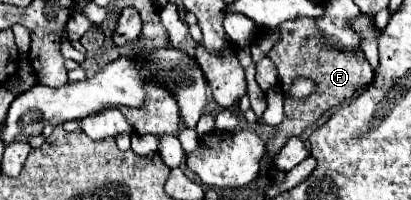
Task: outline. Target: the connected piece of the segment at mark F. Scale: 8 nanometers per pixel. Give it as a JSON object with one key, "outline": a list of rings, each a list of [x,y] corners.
{"outline":[[[298,18],[298,20],[286,21],[277,28],[278,32],[282,32],[280,42],[274,46],[274,50],[268,52],[268,56],[272,58],[272,62],[276,64],[278,72],[280,72],[280,88],[284,90],[284,86],[288,86],[290,80],[298,78],[298,76],[312,78],[318,84],[318,88],[304,102],[290,102],[290,98],[284,98],[286,118],[282,120],[280,126],[276,126],[274,138],[268,138],[268,142],[266,142],[270,156],[278,154],[288,138],[300,136],[324,112],[338,108],[348,98],[354,98],[374,80],[374,70],[370,68],[362,50],[348,54],[348,52],[338,52],[334,48],[328,48],[320,42],[320,34],[316,30],[314,18]]]}

